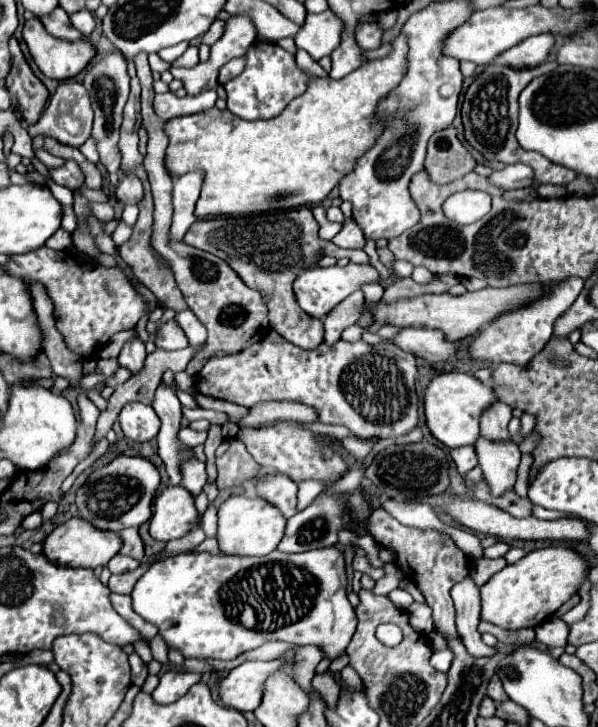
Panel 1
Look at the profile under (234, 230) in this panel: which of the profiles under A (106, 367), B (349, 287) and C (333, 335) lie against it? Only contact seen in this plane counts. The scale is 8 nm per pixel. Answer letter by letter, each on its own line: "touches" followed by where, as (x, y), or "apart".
A: apart
B: touches (296, 298)
C: touches (323, 330)

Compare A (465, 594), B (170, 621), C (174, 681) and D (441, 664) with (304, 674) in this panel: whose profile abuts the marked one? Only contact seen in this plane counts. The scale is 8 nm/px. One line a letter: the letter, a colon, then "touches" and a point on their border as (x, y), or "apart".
A: apart
B: touches (314, 645)
C: apart
D: apart

